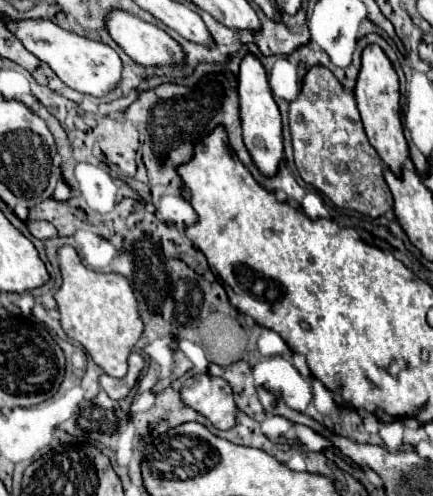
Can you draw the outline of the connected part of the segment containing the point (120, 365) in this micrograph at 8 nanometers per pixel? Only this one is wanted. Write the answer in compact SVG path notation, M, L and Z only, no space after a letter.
M61 246L57 250L57 260L63 284L55 292L55 302L65 334L79 342L105 374L123 378L127 372L127 356L143 332L137 300L129 282L119 274L101 274L85 268L79 254L71 246Z

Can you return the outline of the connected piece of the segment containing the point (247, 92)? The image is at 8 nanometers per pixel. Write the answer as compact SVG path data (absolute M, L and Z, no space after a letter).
M247 54L241 62L241 72L239 72L239 110L241 110L241 126L243 126L243 140L245 146L257 164L257 168L265 176L275 176L277 168L283 160L283 138L281 138L281 116L279 108L273 100L269 82L267 82L267 72L261 66L261 62L253 56Z

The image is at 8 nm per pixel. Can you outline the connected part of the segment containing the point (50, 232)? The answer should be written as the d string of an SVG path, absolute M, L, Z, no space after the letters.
M27 220L27 228L39 240L47 240L47 238L57 236L55 226L51 226L51 222L45 222L45 220Z

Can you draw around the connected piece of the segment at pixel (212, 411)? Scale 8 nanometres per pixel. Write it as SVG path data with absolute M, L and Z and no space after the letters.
M191 376L181 386L181 400L185 406L203 414L217 430L235 426L235 400L231 386L217 376Z

